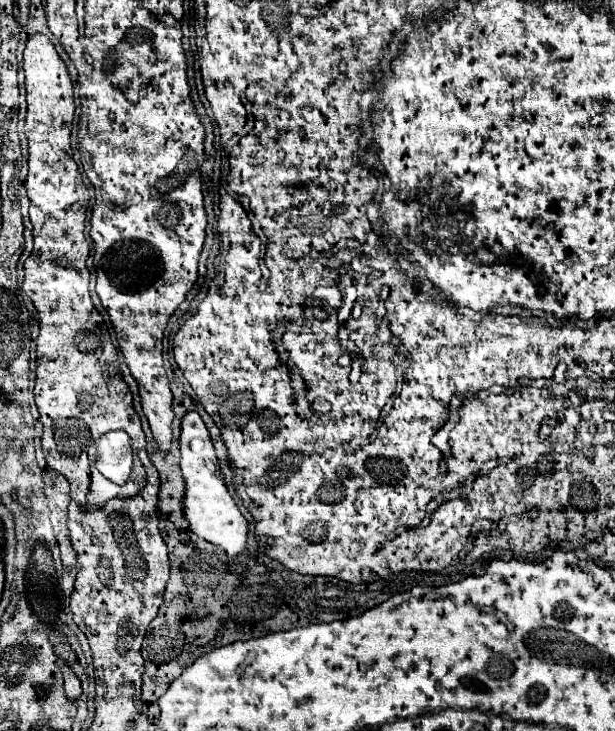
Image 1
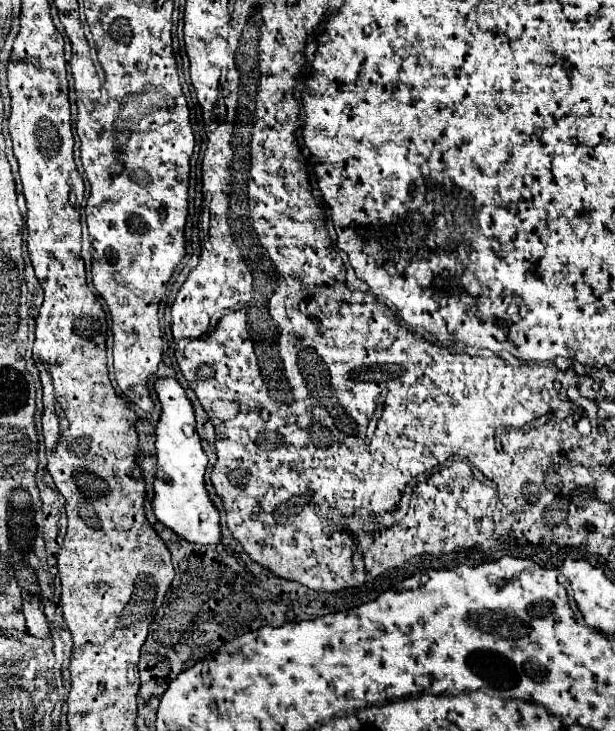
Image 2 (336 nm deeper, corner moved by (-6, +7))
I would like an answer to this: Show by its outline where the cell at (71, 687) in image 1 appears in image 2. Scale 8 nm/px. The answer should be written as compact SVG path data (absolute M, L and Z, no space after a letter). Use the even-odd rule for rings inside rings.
M31 596L23 602L25 608L25 620L27 620L27 628L31 632L31 636L37 636L41 640L51 640L51 630L49 630L49 622L43 614L43 604L41 598Z

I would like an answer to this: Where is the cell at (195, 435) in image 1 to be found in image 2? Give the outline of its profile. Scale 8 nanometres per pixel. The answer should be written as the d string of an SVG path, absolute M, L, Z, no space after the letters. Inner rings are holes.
M159 378L155 382L159 402L163 406L157 424L157 474L155 474L155 498L153 510L159 522L177 532L187 542L217 544L221 540L221 518L207 488L205 470L209 464L203 452L201 438L195 426L195 410L191 400L185 396L183 386L175 378Z

